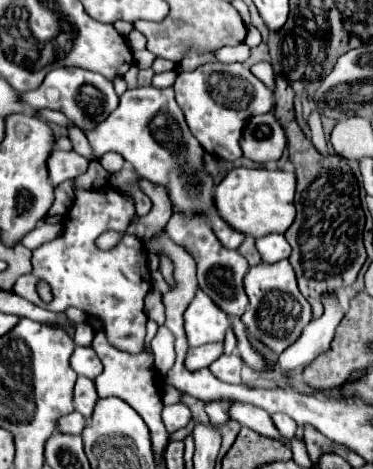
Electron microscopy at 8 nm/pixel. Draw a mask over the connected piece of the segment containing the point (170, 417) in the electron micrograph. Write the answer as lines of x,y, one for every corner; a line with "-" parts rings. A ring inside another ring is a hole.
177,403
177,405
165,407
161,417
163,417
163,425
165,425
167,433
173,433
187,425
187,421
191,419
191,411
183,403

